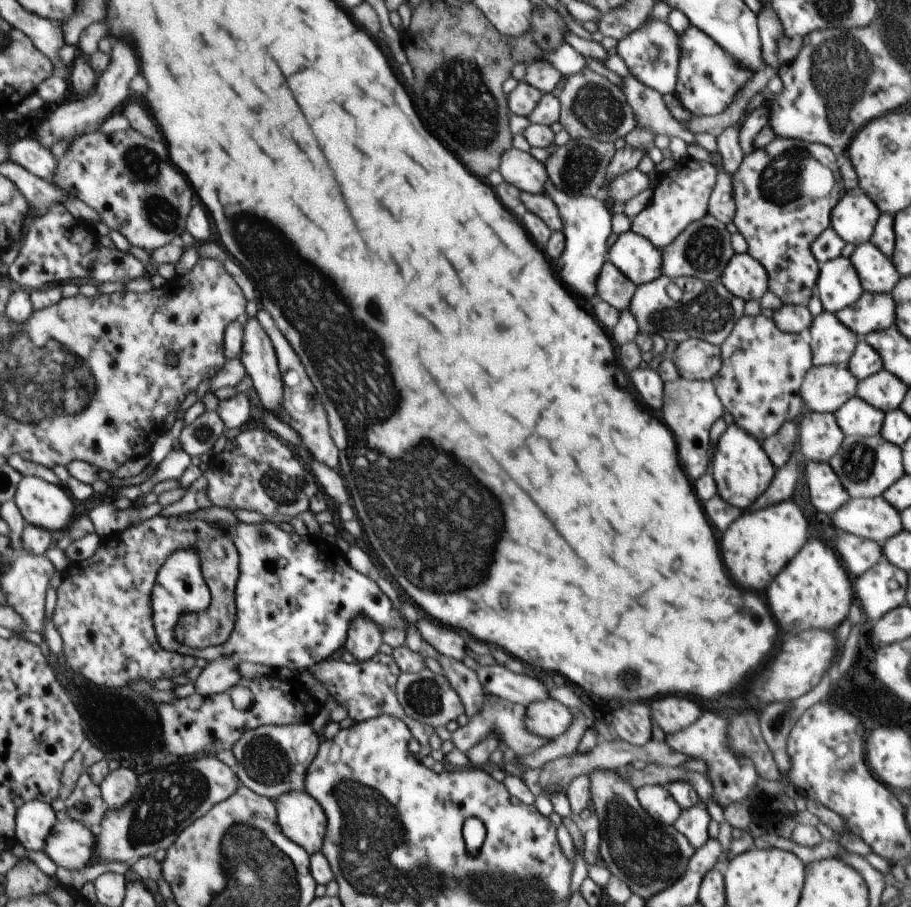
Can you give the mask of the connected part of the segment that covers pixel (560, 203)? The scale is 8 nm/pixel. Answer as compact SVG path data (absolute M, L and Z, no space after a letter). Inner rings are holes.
M545 185L545 194L549 195L557 205L562 222L561 232L564 234L563 254L555 262L557 274L573 292L577 292L579 298L589 300L596 294L596 280L600 276L601 267L607 260L608 247L607 236L611 234L611 221L609 210L597 197L569 196L563 191L558 191L554 185Z

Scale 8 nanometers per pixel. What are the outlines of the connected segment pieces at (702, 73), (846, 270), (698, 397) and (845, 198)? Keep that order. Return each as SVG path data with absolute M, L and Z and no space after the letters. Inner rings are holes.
M689 25L681 34L676 34L676 37L679 56L673 95L691 115L714 115L723 112L731 104L733 96L755 72L739 65L712 37L693 25Z
M848 257L832 258L818 266L817 296L823 311L836 313L856 302L864 294L857 273Z
M676 377L674 380L665 381L663 386L663 406L660 414L665 424L676 435L676 443L681 452L681 464L685 472L689 472L689 480L699 478L705 472L705 452L709 442L709 426L723 414L723 405L711 381L689 380Z
M857 186L845 191L831 209L831 228L853 246L870 240L880 212Z

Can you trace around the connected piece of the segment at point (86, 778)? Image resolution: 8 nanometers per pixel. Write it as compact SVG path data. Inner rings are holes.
M87 772L81 776L65 804L70 819L95 832L105 820L109 810L101 788L93 782L93 778Z

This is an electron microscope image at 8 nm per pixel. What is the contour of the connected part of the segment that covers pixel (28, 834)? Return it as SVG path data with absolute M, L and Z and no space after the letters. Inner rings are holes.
M31 800L17 812L16 836L28 851L44 852L49 836L57 825L57 816L51 804L41 800Z

